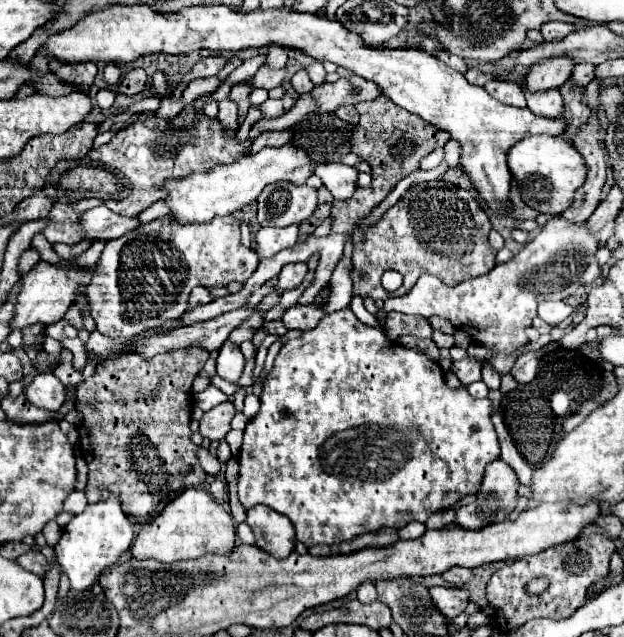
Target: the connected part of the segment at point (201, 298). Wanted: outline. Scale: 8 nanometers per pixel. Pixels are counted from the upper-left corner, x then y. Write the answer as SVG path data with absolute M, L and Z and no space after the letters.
M194 288L192 294L190 294L190 308L198 306L198 304L208 304L212 300L214 298L212 298L212 294L210 294L208 288Z

